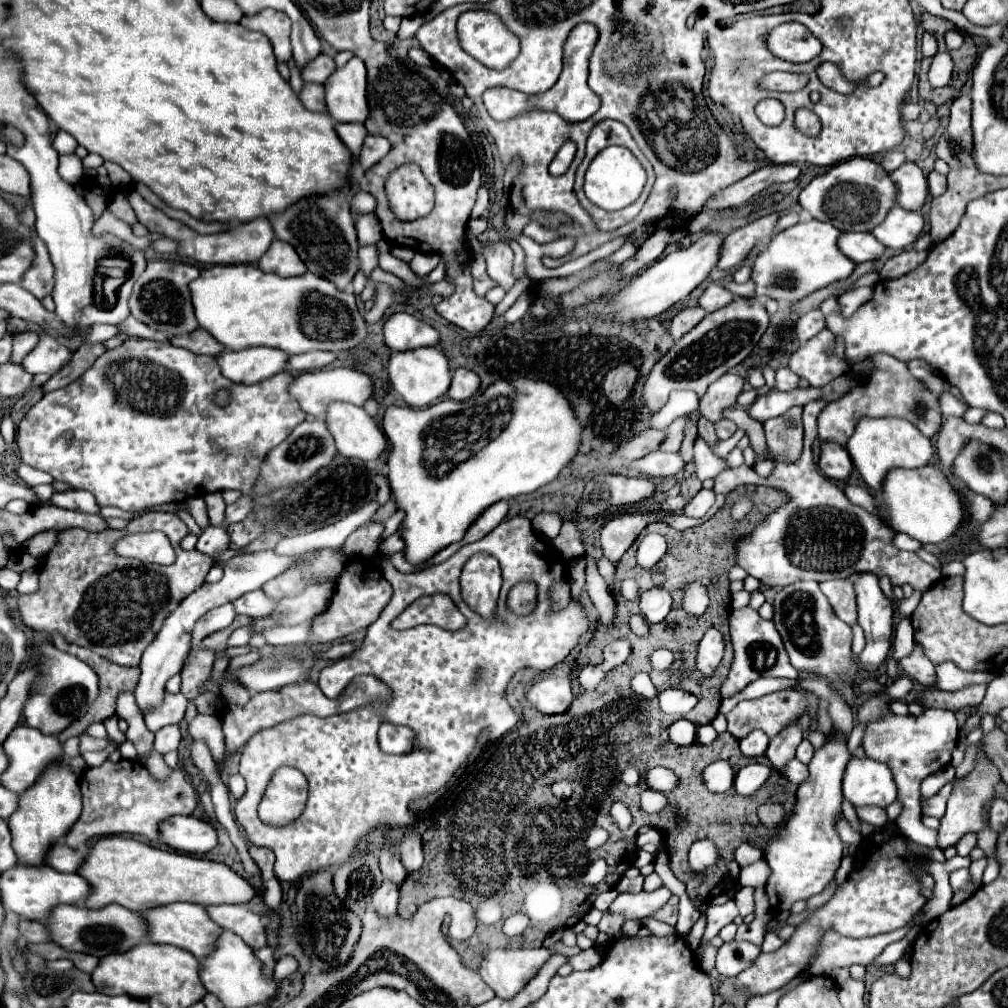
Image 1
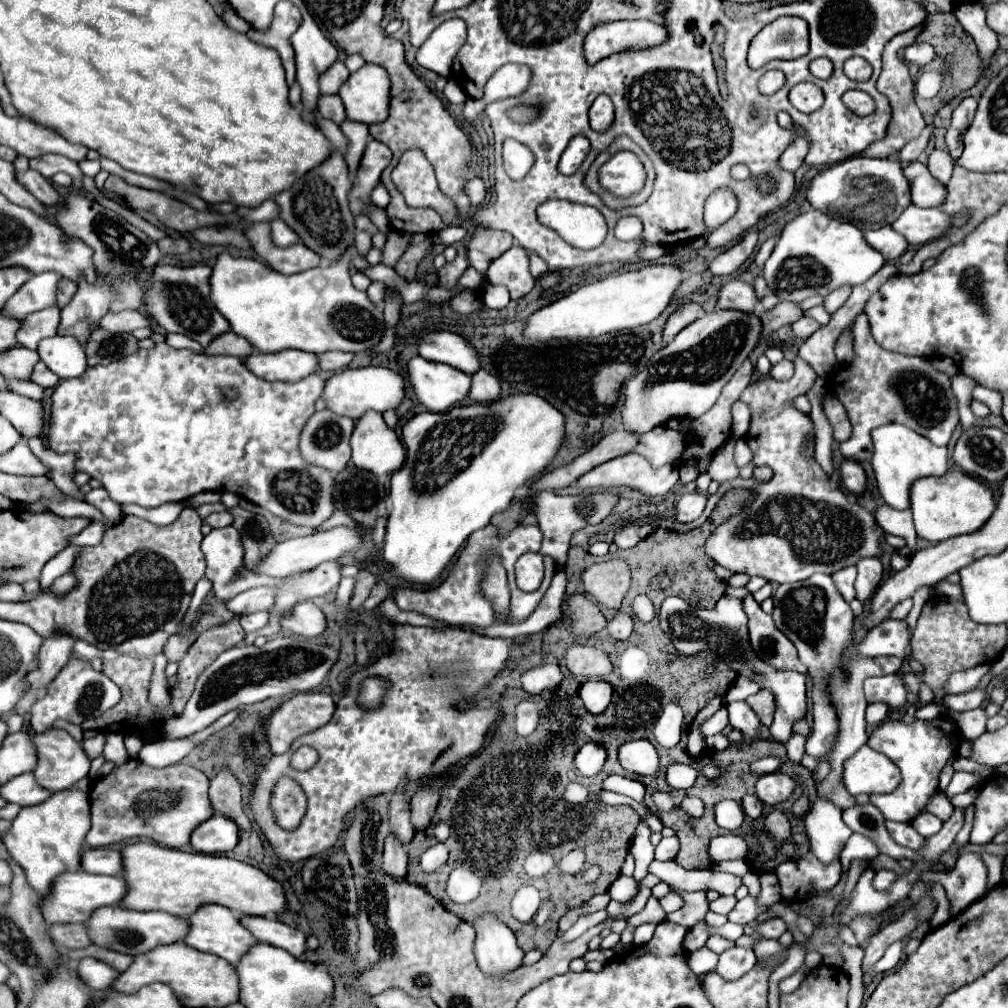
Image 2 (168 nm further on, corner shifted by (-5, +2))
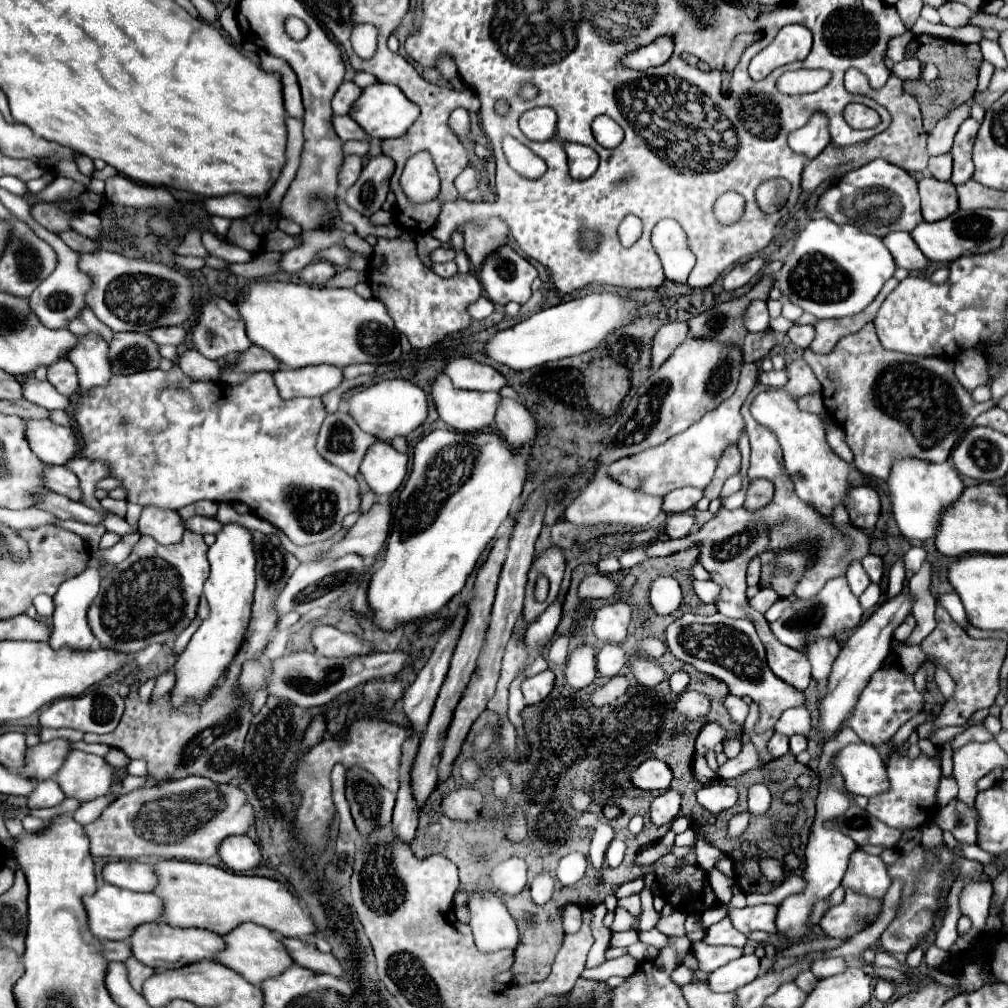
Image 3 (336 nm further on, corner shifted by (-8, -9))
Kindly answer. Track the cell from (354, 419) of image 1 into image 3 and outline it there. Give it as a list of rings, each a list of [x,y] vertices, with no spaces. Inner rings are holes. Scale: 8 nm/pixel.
[[[379,442],[367,450],[359,472],[377,496],[379,492],[383,492],[383,496],[393,494],[407,476],[407,456],[391,444]]]

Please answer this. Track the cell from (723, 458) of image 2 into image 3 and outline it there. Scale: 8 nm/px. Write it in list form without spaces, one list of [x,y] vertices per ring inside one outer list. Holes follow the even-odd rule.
[[[677,488],[663,498],[661,512],[675,514],[675,512],[691,510],[701,500],[701,496],[703,496],[703,490],[699,488]]]

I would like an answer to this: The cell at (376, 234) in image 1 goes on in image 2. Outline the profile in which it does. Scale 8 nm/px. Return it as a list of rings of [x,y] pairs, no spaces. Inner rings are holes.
[[[346,119],[346,121],[340,125],[340,129],[342,129],[344,137],[348,139],[348,149],[346,149],[344,157],[346,157],[346,163],[348,163],[348,167],[350,167],[352,177],[354,177],[354,173],[356,173],[356,169],[358,169],[358,163],[360,163],[360,159],[362,159],[362,153],[364,153],[368,141],[370,141],[368,125],[364,125],[364,123],[354,123],[354,121]]]

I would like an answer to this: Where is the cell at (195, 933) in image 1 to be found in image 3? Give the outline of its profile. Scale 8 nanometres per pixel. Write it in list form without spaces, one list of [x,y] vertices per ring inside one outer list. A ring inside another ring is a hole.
[[[247,922],[247,924],[241,924],[239,928],[235,928],[235,932],[231,932],[231,936],[223,936],[223,938],[227,938],[227,948],[217,956],[217,960],[221,960],[223,964],[227,964],[235,972],[239,972],[251,984],[261,984],[269,978],[275,978],[293,964],[293,958],[289,956],[289,952],[285,950],[285,946],[281,942],[281,936],[267,930],[265,926]]]

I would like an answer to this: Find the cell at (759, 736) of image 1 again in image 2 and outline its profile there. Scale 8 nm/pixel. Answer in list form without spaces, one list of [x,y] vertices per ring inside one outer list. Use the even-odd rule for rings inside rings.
[[[744,701],[730,703],[728,705],[728,713],[730,713],[730,723],[736,729],[740,729],[744,735],[748,735],[752,739],[760,739],[762,723],[756,717],[756,713],[752,713],[752,709],[748,709],[748,705]]]

